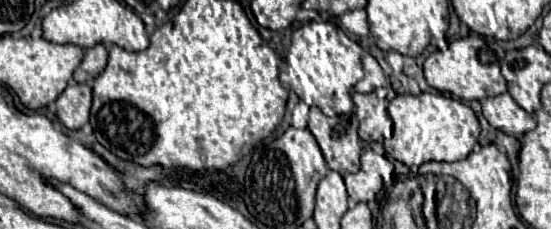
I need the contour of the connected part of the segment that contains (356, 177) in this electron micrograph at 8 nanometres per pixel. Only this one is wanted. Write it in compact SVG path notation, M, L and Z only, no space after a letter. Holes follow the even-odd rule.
M367 148L361 152L360 170L357 174L343 174L347 186L348 210L353 204L367 204L375 200L379 190L384 187L381 174L391 174L394 178L394 166L384 156ZM355 202L358 203L354 203Z

